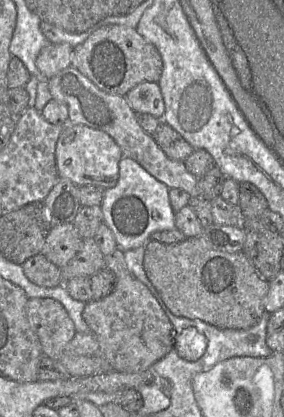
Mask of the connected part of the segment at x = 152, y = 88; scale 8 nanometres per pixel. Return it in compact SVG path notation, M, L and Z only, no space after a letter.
M142 82L125 95L135 113L147 113L162 119L165 104L158 82Z

